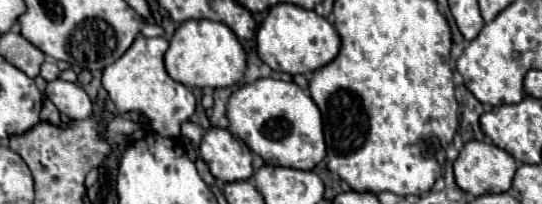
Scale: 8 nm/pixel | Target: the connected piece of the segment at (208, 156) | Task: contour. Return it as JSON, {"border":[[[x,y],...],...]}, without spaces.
{"border":[[[209,128],[203,134],[199,156],[221,182],[247,180],[253,174],[251,150],[225,128]]]}

